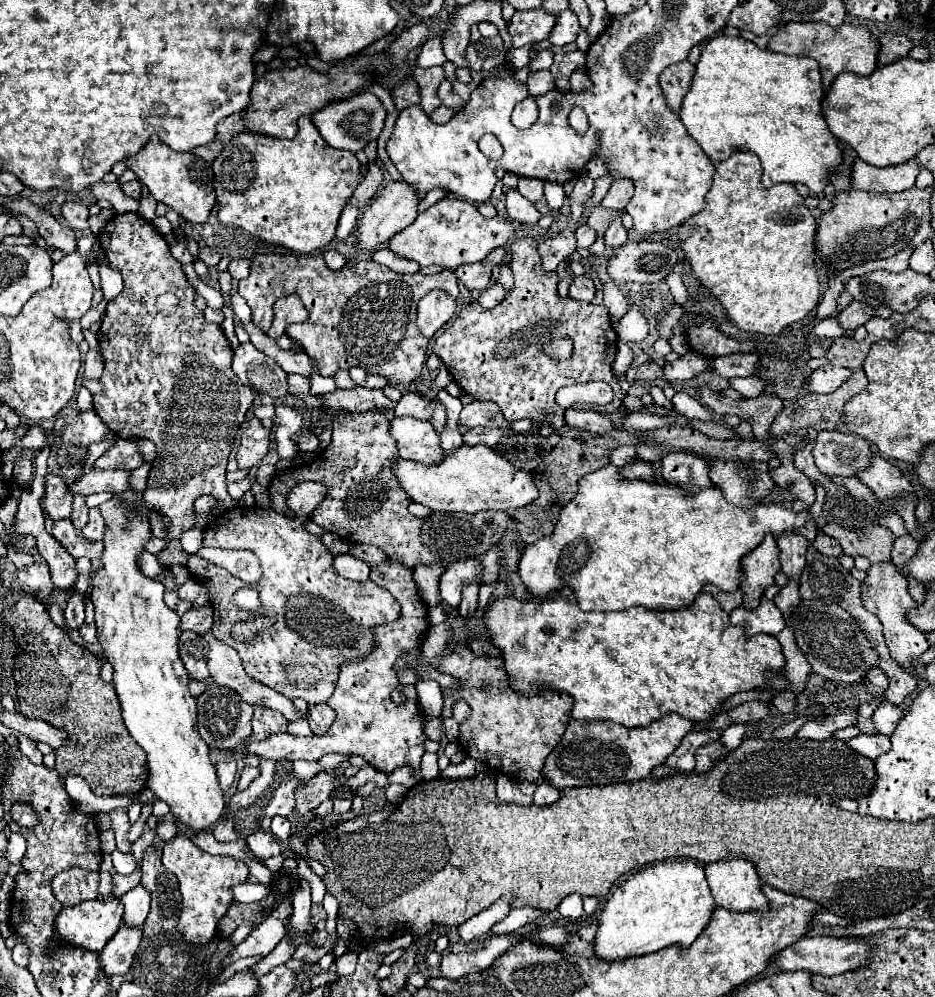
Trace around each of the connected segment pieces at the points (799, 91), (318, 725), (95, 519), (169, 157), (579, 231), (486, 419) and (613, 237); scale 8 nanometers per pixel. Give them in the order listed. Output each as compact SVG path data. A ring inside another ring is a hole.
M717 35L707 41L697 63L697 73L689 95L683 99L681 121L689 135L701 145L713 161L727 159L733 151L753 151L761 159L763 185L775 183L803 183L811 195L823 193L831 173L841 167L841 149L837 137L829 131L821 101L825 91L821 87L819 63L811 57L789 57L759 49L755 43L743 37Z
M311 705L309 707L309 711L307 711L307 721L309 721L309 725L311 725L311 731L315 731L315 735L319 733L323 733L323 731L327 731L329 727L331 727L331 723L335 721L335 711L329 707L329 705Z
M89 509L89 523L83 529L85 539L99 541L99 539L103 539L103 531L105 531L105 521L103 521L101 513L97 509Z
M155 137L147 143L137 155L129 157L127 167L135 171L137 179L147 185L151 197L157 203L165 203L173 211L177 211L185 221L205 223L215 207L215 189L213 189L213 171L211 165L193 153L177 153L167 145L159 143Z
M579 225L575 229L575 239L577 239L577 247L589 249L589 245L595 241L595 231L589 225Z
M473 401L469 405L463 405L461 417L459 417L461 427L499 427L499 429L509 429L509 421L503 417L501 409L497 403L491 401Z
M613 219L605 233L605 245L607 247L621 247L627 243L627 229L621 225L621 219Z

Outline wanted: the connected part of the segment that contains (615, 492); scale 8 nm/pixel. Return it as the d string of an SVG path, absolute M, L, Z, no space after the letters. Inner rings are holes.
M607 465L607 467L601 467L597 469L595 473L589 473L585 475L581 481L579 481L579 491L577 495L561 509L561 515L553 527L553 533L551 537L543 537L531 545L527 545L523 549L523 555L519 559L519 577L521 581L525 583L527 587L527 593L531 597L549 597L551 593L557 593L561 589L571 589L577 603L579 603L579 609L583 611L617 611L617 609L629 609L629 607L635 607L635 605L641 605L641 607L647 607L647 609L653 609L653 611L677 611L681 607L691 607L697 593L703 589L703 585L711 583L715 587L719 587L721 591L735 591L739 589L741 585L741 567L739 567L739 559L743 555L747 555L749 551L755 549L755 545L759 545L763 541L763 535L771 533L771 535L781 535L785 531L793 531L801 525L805 525L807 521L807 511L803 513L793 513L789 507L785 507L785 503L759 503L759 507L753 507L753 509L741 509L741 507L735 507L731 503L727 503L723 499L723 493L717 489L717 487L709 487L709 489L703 489L695 495L683 491L681 487L675 487L675 485L667 485L667 483L643 483L643 481L627 481L619 475L619 469L613 467L613 465Z

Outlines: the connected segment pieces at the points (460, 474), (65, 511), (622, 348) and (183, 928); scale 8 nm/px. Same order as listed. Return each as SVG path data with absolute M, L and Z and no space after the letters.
M461 445L455 453L447 453L445 461L435 467L427 467L417 461L397 459L395 475L401 487L411 495L415 503L421 503L433 511L465 511L477 513L487 509L515 509L533 503L539 497L533 475L527 471L515 469L507 459L495 453L491 447L479 445Z
M47 473L45 475L45 495L43 495L43 511L53 519L69 519L71 515L73 495L69 493L67 485L59 475Z
M619 343L617 357L615 357L615 361L613 361L613 371L615 371L615 375L621 375L621 377L623 377L623 375L627 373L627 369L631 367L633 357L635 357L635 353L629 349L629 345Z
M173 837L163 847L161 863L177 877L181 891L181 913L177 929L183 941L191 945L207 945L217 937L217 925L233 903L233 885L245 883L249 869L243 861L229 855L209 855L201 851L189 837Z

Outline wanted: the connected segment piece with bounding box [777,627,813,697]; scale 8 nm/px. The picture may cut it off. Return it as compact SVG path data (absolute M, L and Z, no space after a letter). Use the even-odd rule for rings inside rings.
M785 627L779 635L777 635L779 643L783 645L783 653L785 653L785 659L787 659L787 665L785 665L785 673L787 673L787 679L789 679L789 685L791 685L791 691L795 693L795 697L805 689L807 685L807 679L809 675L813 673L811 665L807 663L807 659L801 655L797 643L795 643L795 637L791 635L791 629Z

